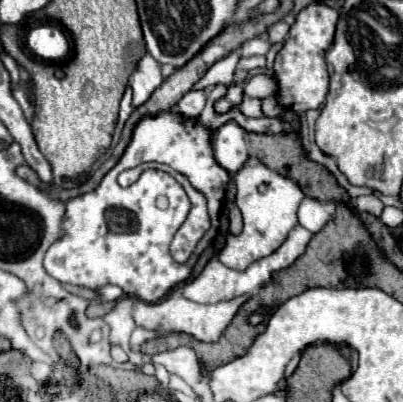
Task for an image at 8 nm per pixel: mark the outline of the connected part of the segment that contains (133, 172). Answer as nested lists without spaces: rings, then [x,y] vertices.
[[[141,164],[141,166],[137,166],[137,168],[131,168],[131,170],[121,172],[121,174],[119,174],[119,184],[121,184],[121,186],[129,186],[129,184],[133,184],[133,182],[141,176],[141,172],[147,170],[147,168],[149,168],[149,164]]]

